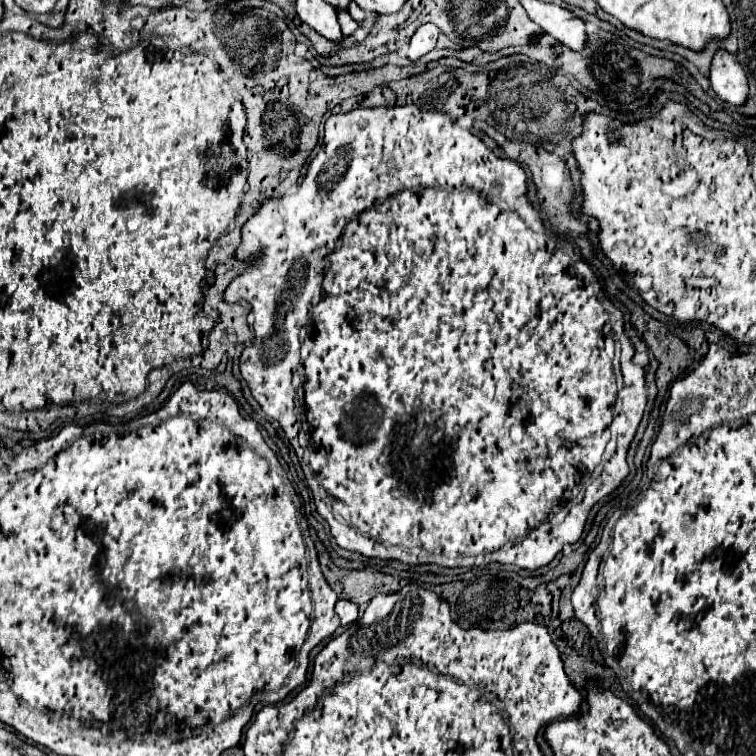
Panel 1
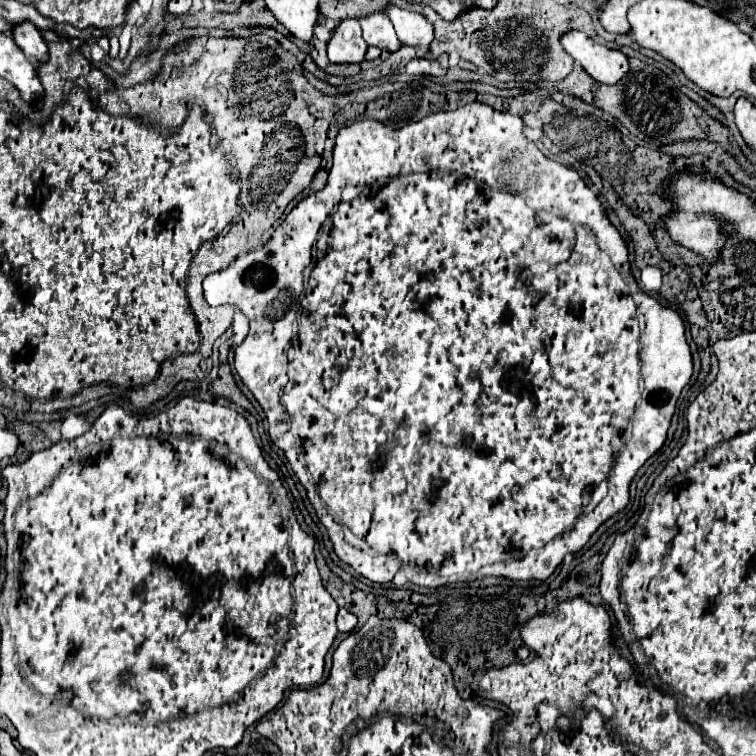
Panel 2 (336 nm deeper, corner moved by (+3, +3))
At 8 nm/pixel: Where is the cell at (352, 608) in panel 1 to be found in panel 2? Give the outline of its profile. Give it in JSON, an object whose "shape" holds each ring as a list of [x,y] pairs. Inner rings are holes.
{"shape":[[[339,609],[339,615],[337,615],[337,627],[341,633],[351,633],[357,625],[357,617],[353,613],[349,613],[347,609]]]}

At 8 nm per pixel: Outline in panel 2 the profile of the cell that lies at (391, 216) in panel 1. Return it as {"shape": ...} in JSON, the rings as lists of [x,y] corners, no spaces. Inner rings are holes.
{"shape":[[[479,101],[455,111],[431,113],[401,129],[391,129],[375,119],[359,119],[351,125],[343,125],[335,137],[327,185],[301,199],[261,249],[239,255],[229,267],[203,281],[209,305],[233,305],[247,315],[251,325],[249,337],[235,347],[235,369],[263,407],[269,421],[269,437],[285,453],[295,475],[307,489],[307,497],[325,525],[335,553],[373,583],[389,583],[397,571],[405,571],[407,579],[421,587],[456,584],[449,581],[473,581],[477,577],[485,578],[487,573],[525,581],[547,579],[567,553],[577,553],[603,521],[625,509],[629,503],[629,483],[643,463],[665,443],[675,403],[693,373],[685,325],[679,313],[659,307],[659,303],[647,295],[641,299],[636,295],[635,307],[631,289],[615,267],[615,261],[627,263],[625,269],[629,275],[627,245],[619,231],[607,221],[597,195],[583,183],[575,169],[547,159],[525,139],[521,129],[521,117],[511,115],[509,111],[497,111]],[[359,183],[373,185],[353,187],[359,189],[359,195],[341,195],[345,185]],[[339,201],[341,205],[333,211]],[[327,219],[329,223],[325,223]],[[323,223],[325,227],[321,227]],[[319,229],[321,235],[317,235]],[[311,259],[313,267],[307,267]],[[303,279],[305,299],[299,301]],[[299,309],[301,327],[297,327]],[[289,343],[293,343],[291,349]],[[285,373],[289,375],[287,385],[285,379],[281,379]],[[429,395],[437,395],[437,399],[429,399]],[[603,479],[609,483],[607,495],[585,511],[595,487]],[[551,541],[553,547],[547,547]]]}

